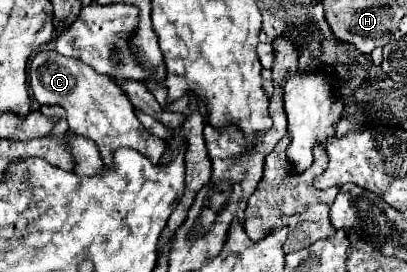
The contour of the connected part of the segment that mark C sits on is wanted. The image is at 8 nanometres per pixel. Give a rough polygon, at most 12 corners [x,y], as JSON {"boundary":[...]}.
{"boundary":[[41,51],[29,81],[61,105],[103,163],[131,147],[159,163],[167,143],[143,129],[109,75]]}

